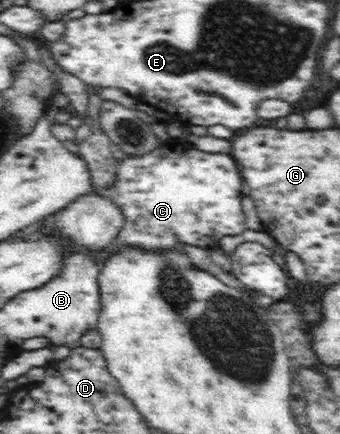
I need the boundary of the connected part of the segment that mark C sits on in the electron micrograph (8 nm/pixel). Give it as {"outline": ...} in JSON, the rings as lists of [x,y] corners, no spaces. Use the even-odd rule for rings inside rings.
{"outline":[[[192,146],[187,149],[157,148],[143,156],[127,156],[116,163],[116,176],[110,187],[96,190],[112,200],[124,217],[117,238],[94,254],[99,265],[123,248],[163,248],[187,242],[193,246],[217,245],[221,236],[246,232],[239,189],[241,171],[234,158],[227,154],[209,154]],[[193,234],[197,234],[193,238]]]}

